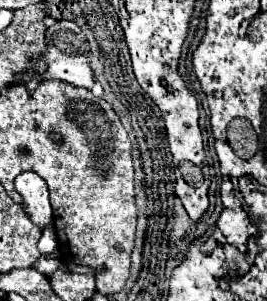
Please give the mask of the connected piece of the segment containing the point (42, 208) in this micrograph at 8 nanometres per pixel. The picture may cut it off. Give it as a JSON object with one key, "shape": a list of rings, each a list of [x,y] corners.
{"shape":[[[24,172],[16,178],[16,190],[24,198],[24,210],[30,212],[30,220],[36,222],[38,226],[46,226],[52,220],[52,210],[48,204],[48,188],[38,174]]]}

